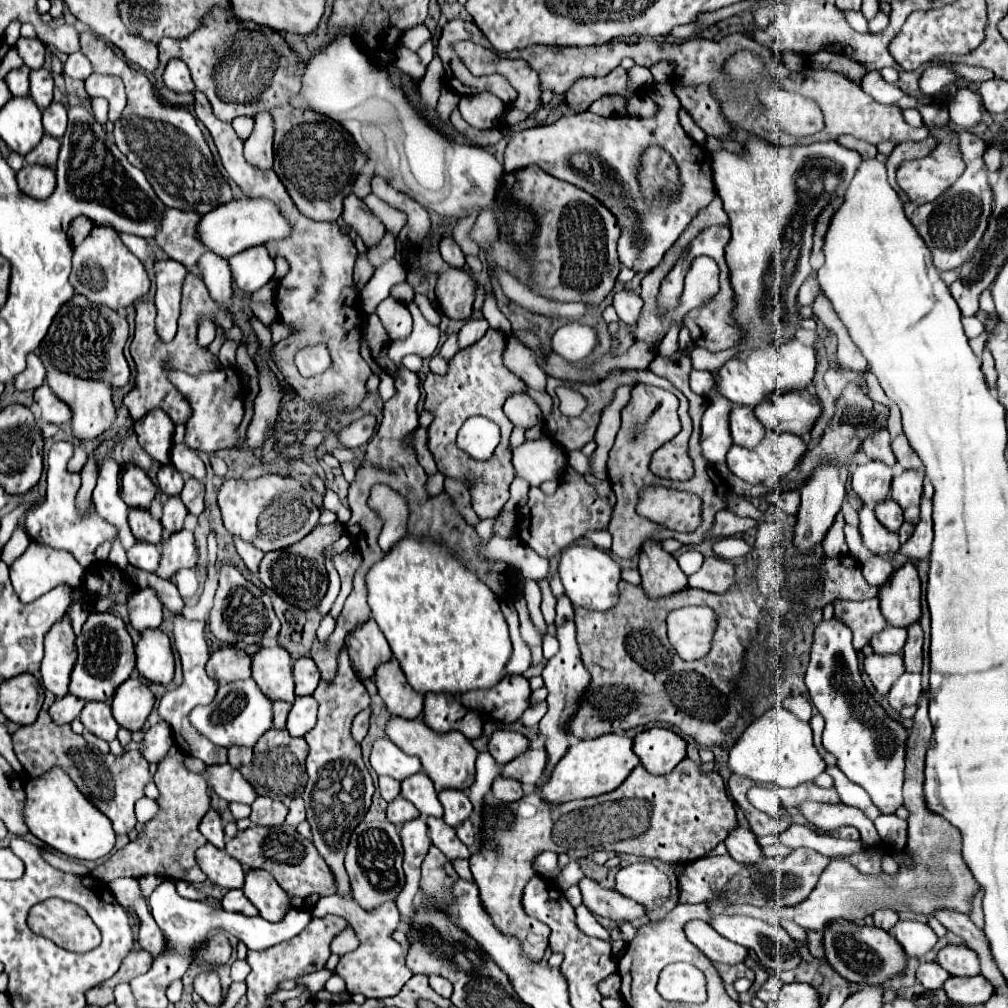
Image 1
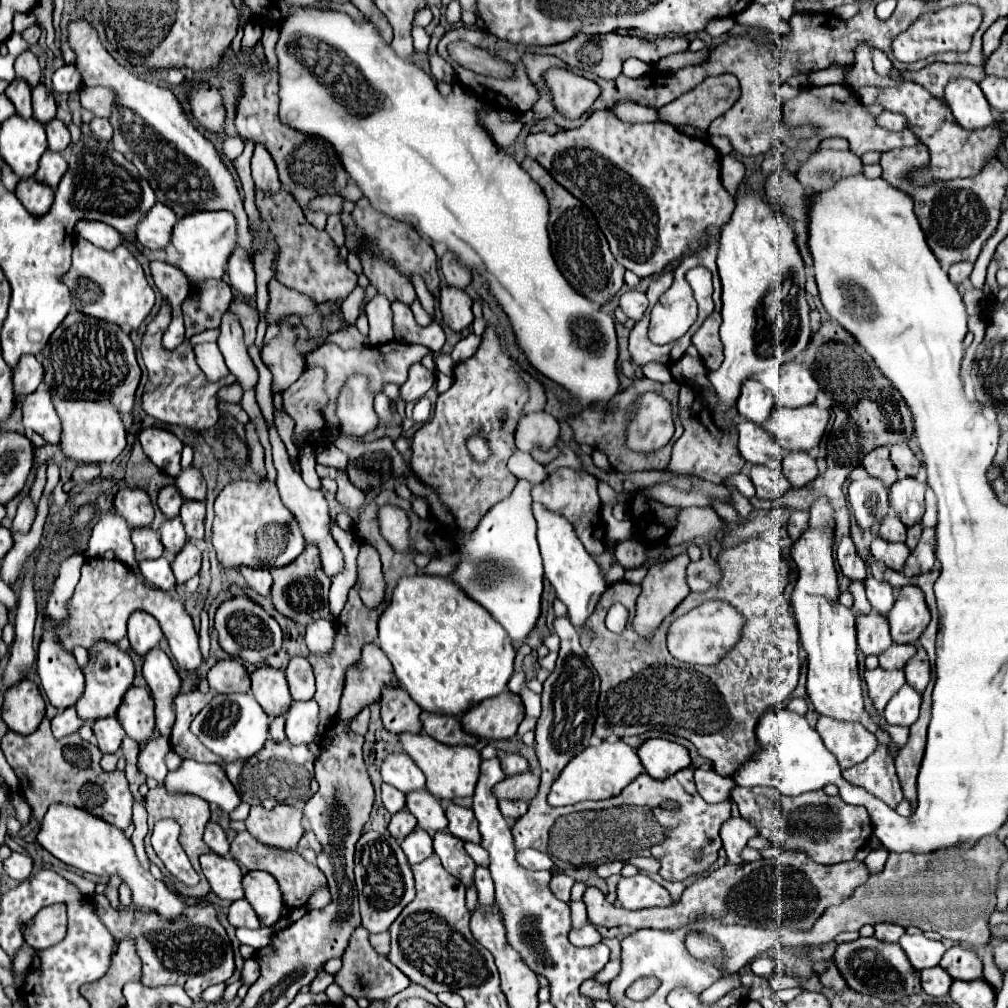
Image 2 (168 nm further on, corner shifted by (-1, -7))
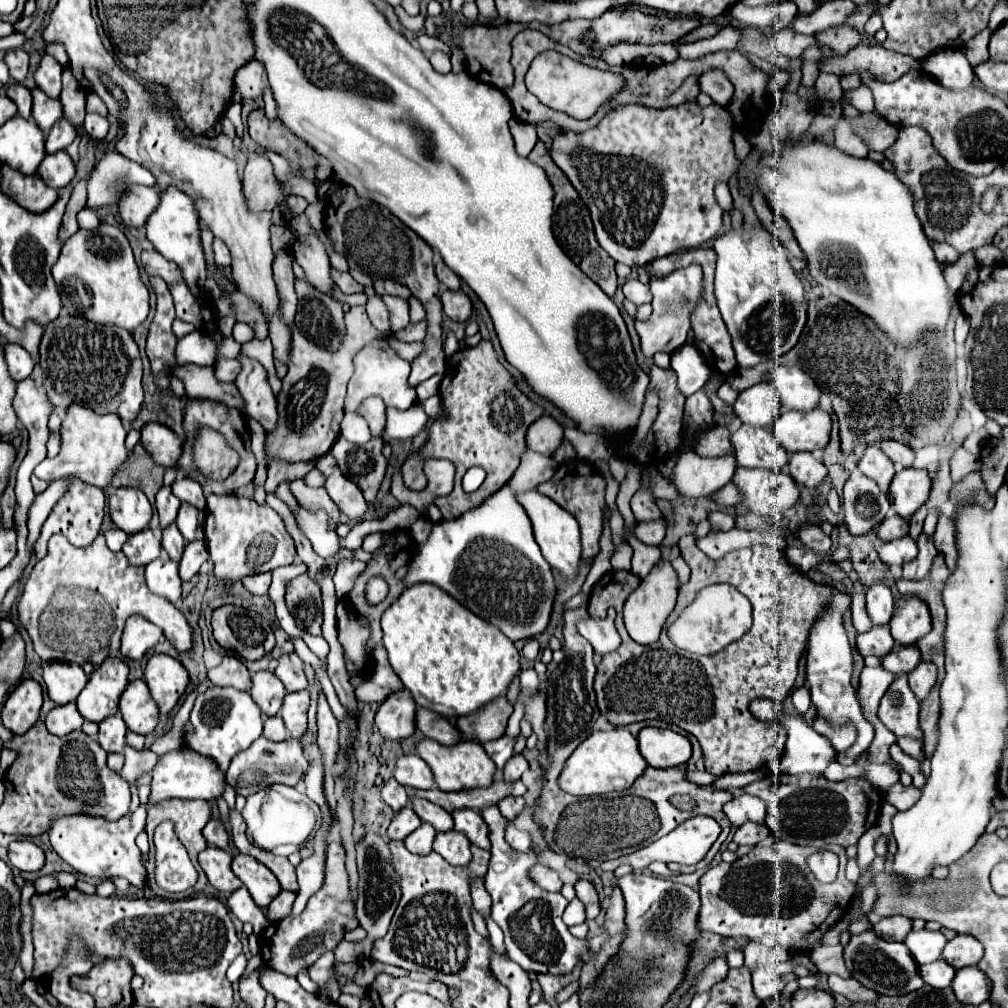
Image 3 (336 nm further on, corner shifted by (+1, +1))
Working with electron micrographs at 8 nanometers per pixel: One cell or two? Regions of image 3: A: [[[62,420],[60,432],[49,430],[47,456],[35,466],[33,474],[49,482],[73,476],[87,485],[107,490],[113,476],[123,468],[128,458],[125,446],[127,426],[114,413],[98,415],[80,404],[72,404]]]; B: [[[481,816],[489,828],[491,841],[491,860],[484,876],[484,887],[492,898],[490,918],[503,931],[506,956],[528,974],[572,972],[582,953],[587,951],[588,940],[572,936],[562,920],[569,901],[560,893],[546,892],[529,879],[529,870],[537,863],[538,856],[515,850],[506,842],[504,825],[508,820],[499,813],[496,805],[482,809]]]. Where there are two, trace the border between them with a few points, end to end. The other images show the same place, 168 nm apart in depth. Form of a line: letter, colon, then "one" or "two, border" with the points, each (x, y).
A: two, border (60, 432), (59, 451), (52, 457), (46, 458)
B: one

